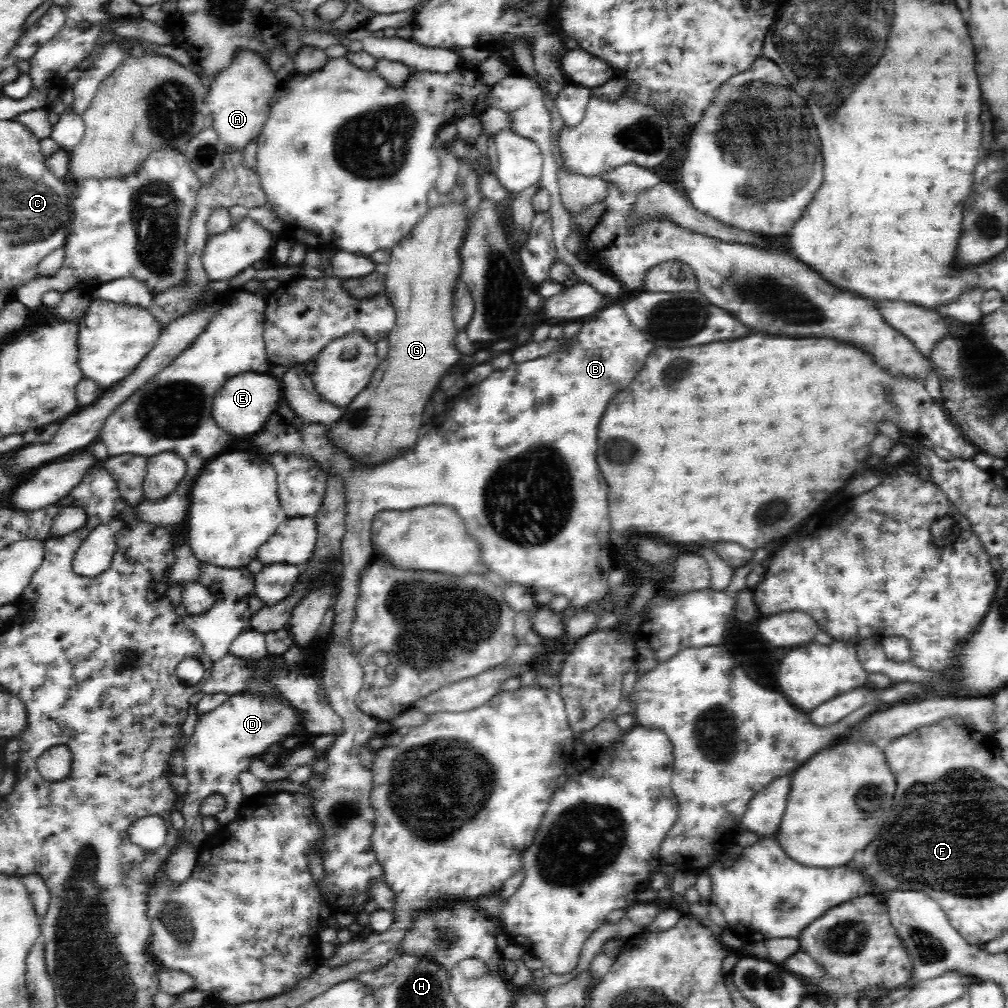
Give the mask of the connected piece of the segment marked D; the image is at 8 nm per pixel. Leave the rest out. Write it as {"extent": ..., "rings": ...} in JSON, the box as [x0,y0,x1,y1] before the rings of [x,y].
{"extent":[175,691,302,848],"rings":[[[251,691],[230,695],[220,706],[203,714],[196,723],[194,733],[186,746],[181,750],[184,757],[182,777],[189,780],[188,790],[179,795],[175,808],[185,818],[184,828],[180,830],[180,838],[185,838],[196,848],[203,847],[208,835],[202,830],[203,816],[200,814],[202,801],[210,794],[224,795],[226,807],[220,813],[221,824],[232,822],[238,814],[243,801],[243,792],[238,782],[238,776],[250,766],[250,762],[268,752],[272,744],[283,742],[296,732],[302,725],[301,714],[292,707],[288,700],[280,695],[280,702],[264,694],[254,694]]]}

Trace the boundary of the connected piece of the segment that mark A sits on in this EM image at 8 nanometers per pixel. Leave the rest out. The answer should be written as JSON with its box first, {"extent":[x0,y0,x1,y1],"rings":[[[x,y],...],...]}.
{"extent":[205,50,280,150],"rings":[[[238,50],[232,62],[217,72],[205,99],[206,113],[212,114],[213,128],[219,139],[232,149],[243,150],[250,139],[257,138],[268,118],[271,100],[278,91],[280,81],[269,68],[266,58],[251,50]]]}

